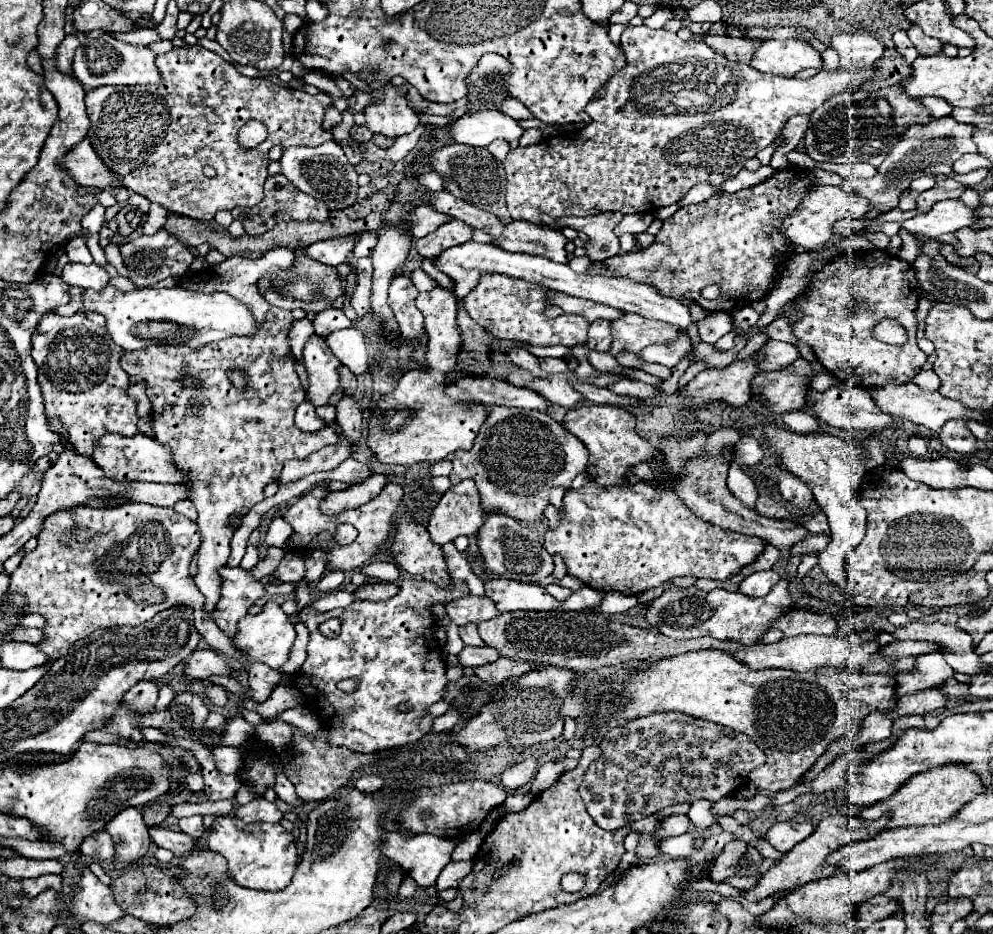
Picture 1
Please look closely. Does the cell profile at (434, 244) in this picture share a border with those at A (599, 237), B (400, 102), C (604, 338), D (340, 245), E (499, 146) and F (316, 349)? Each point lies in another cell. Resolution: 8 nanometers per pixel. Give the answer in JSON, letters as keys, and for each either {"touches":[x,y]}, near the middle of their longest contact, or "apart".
{"A":"apart","B":"apart","C":"apart","D":"apart","E":"apart","F":"apart"}

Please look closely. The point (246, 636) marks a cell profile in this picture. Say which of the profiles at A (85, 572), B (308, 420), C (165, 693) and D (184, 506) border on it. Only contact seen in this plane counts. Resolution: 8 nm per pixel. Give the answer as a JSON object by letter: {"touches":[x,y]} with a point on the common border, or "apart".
{"A":{"touches":[239,650]},"B":"apart","C":"apart","D":"apart"}

